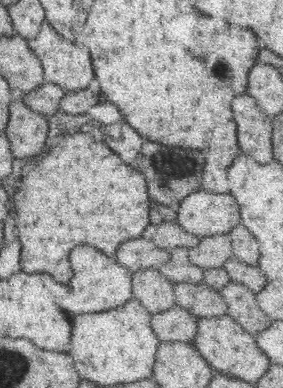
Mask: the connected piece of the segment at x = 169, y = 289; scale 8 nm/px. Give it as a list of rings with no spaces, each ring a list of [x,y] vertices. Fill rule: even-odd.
[[[139,269],[139,275],[145,277],[143,287],[133,285],[133,299],[147,308],[150,313],[155,311],[165,311],[175,305],[175,295],[173,295],[173,285],[167,277],[161,275],[157,279],[149,269]]]

